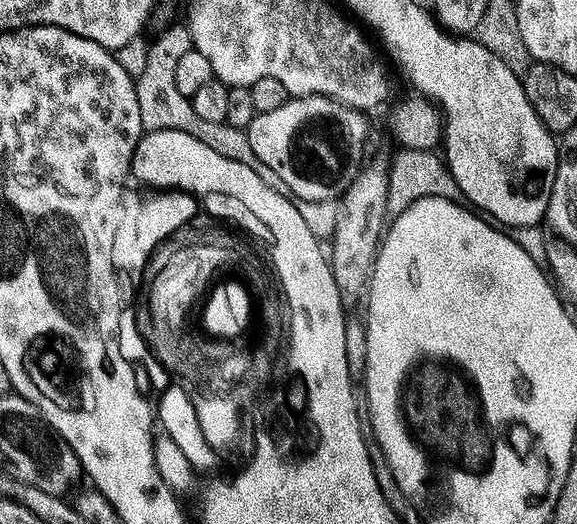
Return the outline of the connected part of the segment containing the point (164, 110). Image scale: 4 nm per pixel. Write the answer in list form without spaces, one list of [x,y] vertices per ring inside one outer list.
[[[184,24],[162,31],[153,40],[152,47],[149,48],[148,55],[144,58],[144,67],[141,68],[140,75],[137,73],[134,78],[138,96],[138,113],[142,115],[145,131],[177,130],[186,132],[190,136],[194,136],[194,140],[202,140],[202,144],[214,148],[214,152],[218,152],[218,156],[226,156],[226,160],[238,160],[238,164],[246,164],[246,168],[254,168],[254,172],[258,172],[261,180],[270,188],[274,188],[274,192],[288,194],[286,184],[282,184],[282,180],[274,172],[274,168],[262,164],[262,160],[258,160],[258,156],[254,156],[245,131],[234,128],[228,122],[211,123],[202,120],[194,112],[192,100],[182,96],[182,92],[178,92],[174,81],[176,65],[178,65],[179,58],[186,56],[186,52],[190,52],[193,48],[192,34]]]

